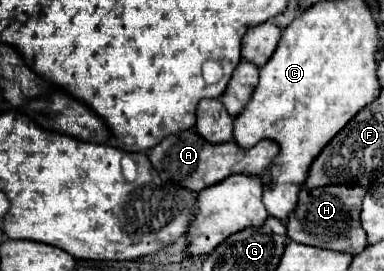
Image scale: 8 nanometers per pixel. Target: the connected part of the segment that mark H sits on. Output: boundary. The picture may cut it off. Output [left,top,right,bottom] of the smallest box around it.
[288,185,368,255]

